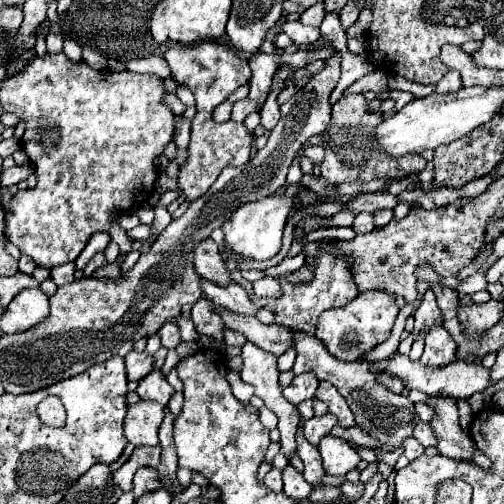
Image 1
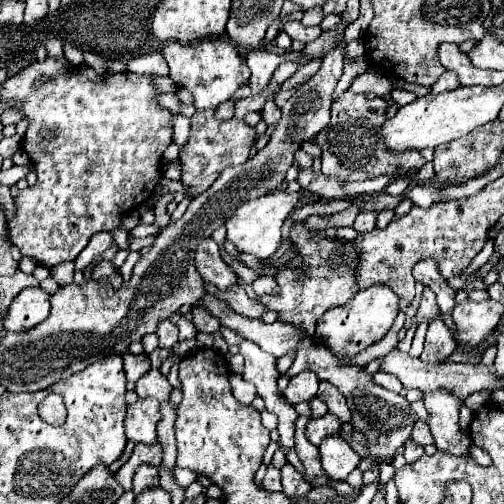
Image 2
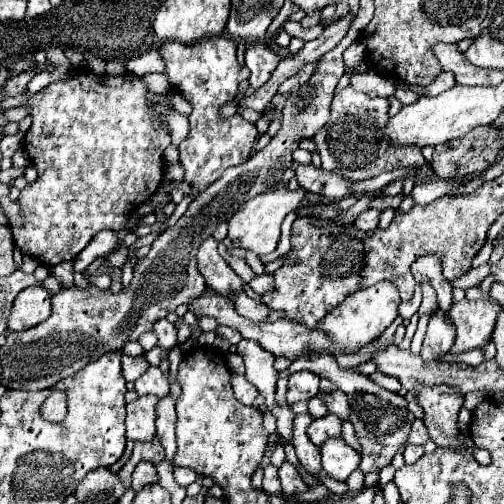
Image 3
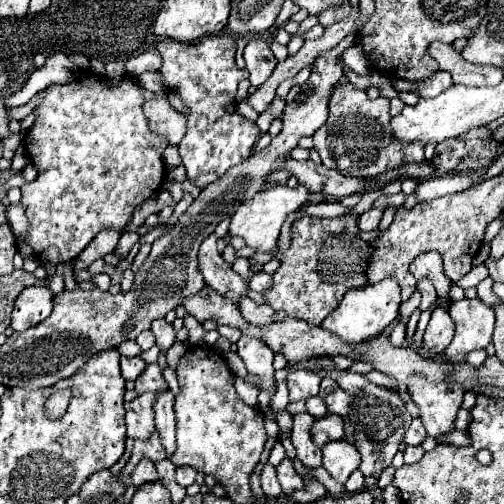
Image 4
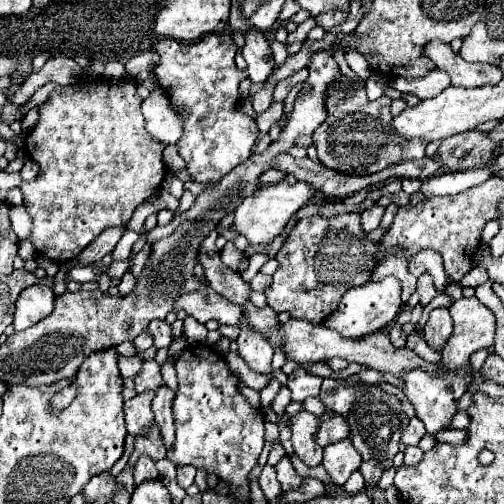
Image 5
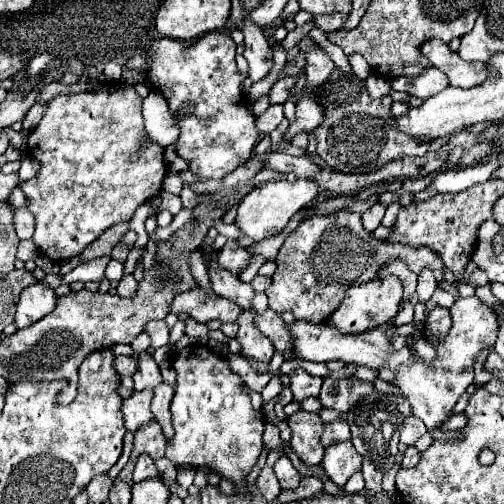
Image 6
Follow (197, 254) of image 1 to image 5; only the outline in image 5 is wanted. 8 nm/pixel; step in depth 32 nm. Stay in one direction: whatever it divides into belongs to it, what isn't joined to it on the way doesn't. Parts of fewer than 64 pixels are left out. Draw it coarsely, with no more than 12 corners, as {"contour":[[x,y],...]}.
{"contour":[[212,232],[200,246],[208,286],[234,304],[250,298],[250,284],[224,268]]}

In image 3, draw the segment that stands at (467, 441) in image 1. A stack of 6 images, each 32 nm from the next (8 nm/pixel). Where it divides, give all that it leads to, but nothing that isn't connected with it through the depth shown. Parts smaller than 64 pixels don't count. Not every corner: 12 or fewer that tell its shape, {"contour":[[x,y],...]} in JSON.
{"contour":[[418,388],[430,438],[440,448],[464,450],[452,388]]}

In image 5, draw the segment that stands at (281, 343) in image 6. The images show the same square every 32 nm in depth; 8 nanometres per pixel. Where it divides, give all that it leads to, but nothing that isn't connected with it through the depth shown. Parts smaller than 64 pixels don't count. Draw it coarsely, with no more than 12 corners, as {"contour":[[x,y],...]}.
{"contour":[[246,302],[242,314],[260,332],[276,328],[278,318],[270,306],[256,308]]}

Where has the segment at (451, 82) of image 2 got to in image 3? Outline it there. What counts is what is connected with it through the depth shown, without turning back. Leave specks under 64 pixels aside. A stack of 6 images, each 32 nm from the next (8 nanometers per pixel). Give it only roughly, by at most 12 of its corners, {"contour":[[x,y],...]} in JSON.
{"contour":[[442,72],[430,86],[426,96],[440,92],[456,86],[452,72]]}

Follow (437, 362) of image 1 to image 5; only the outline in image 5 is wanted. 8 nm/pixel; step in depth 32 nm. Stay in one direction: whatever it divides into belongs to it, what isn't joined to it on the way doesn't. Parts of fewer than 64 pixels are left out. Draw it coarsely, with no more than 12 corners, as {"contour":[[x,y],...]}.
{"contour":[[448,308],[430,314],[422,338],[440,352],[452,336]]}

